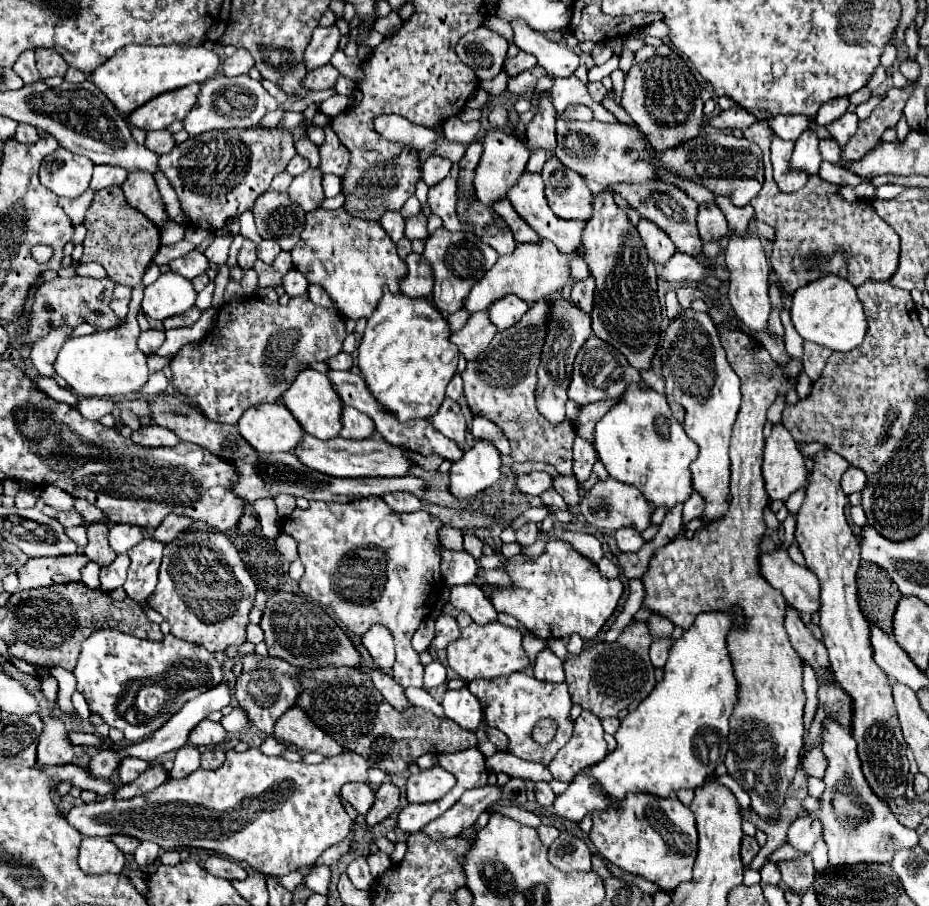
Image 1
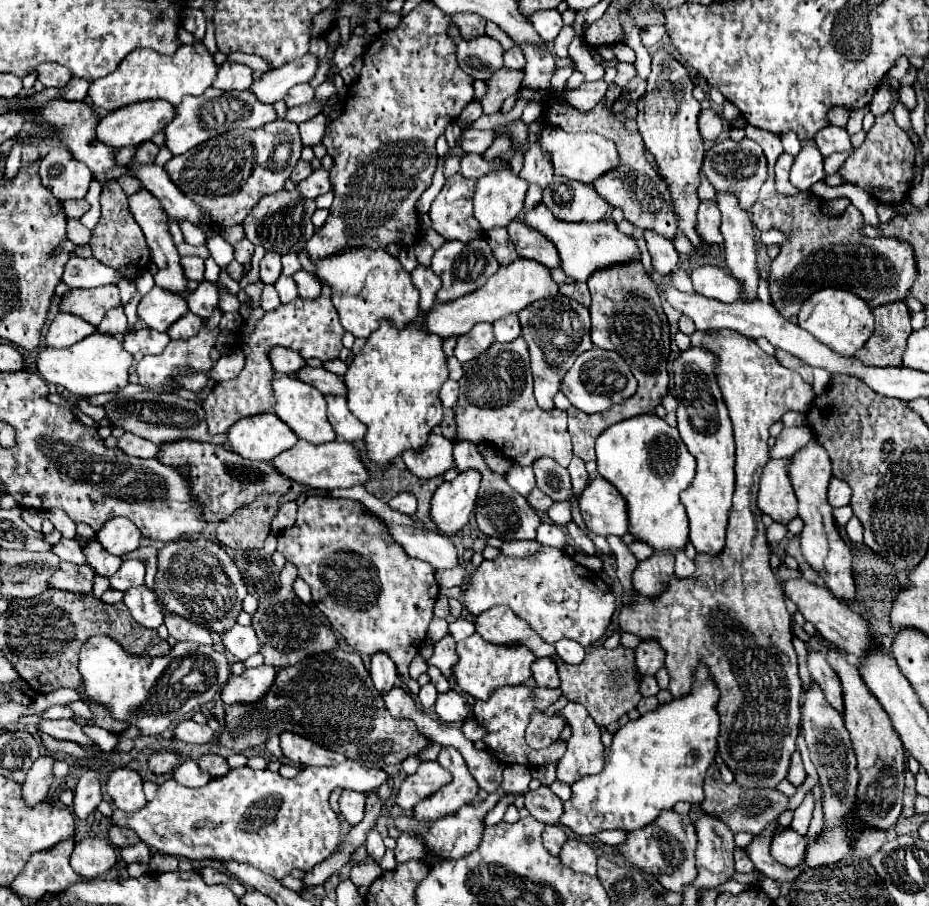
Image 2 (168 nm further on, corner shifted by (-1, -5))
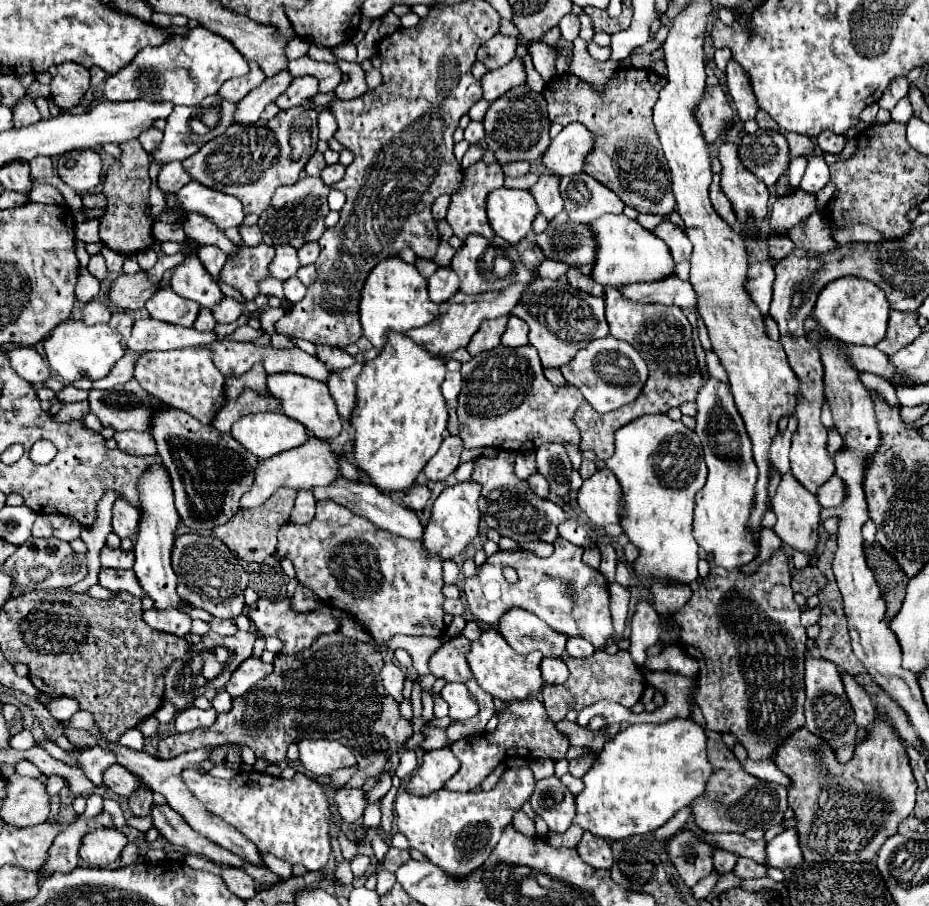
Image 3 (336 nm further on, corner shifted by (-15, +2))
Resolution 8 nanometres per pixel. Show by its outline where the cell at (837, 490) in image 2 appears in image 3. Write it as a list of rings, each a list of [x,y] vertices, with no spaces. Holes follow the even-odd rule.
[[[838,476],[830,478],[822,488],[820,488],[820,494],[818,494],[818,502],[822,508],[828,508],[828,506],[840,506],[846,498],[846,484],[840,482]]]

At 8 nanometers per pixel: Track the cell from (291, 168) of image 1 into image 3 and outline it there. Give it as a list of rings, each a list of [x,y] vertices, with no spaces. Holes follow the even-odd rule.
[[[316,152],[310,160],[308,160],[308,164],[306,164],[306,174],[308,176],[318,176],[322,170],[324,170],[324,166],[326,166],[326,162],[324,162],[324,156],[320,154],[320,152]]]

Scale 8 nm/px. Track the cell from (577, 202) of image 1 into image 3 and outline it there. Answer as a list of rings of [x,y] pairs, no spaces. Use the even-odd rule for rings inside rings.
[[[588,174],[564,176],[560,182],[560,192],[564,200],[564,210],[574,222],[590,222],[602,214],[620,214],[624,202]]]

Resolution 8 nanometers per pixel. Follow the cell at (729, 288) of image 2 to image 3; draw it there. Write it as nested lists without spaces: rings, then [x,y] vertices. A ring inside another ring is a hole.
[[[754,262],[748,266],[746,290],[762,314],[768,312],[772,302],[772,282],[774,282],[774,268],[768,262]]]

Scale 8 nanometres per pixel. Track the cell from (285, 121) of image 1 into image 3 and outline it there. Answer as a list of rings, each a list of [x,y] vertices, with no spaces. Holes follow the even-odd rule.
[[[322,110],[320,116],[318,116],[318,128],[320,128],[320,140],[328,142],[336,130],[338,130],[338,124],[336,124],[336,118],[330,110]]]

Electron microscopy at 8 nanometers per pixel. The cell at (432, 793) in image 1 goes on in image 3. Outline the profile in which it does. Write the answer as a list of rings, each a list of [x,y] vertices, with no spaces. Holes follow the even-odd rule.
[[[450,748],[430,750],[422,756],[422,764],[412,774],[408,782],[408,792],[414,796],[428,796],[444,786],[446,780],[450,780],[460,768],[460,762],[450,752]]]

